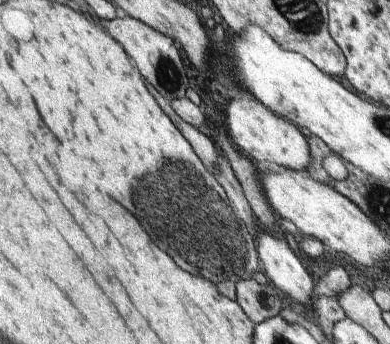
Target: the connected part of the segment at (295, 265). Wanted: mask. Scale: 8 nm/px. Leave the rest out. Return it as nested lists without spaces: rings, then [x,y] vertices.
[[[257,233],[259,259],[262,271],[277,290],[301,303],[309,305],[313,295],[313,279],[297,259],[297,254],[289,249],[283,239],[273,237],[273,233]]]

